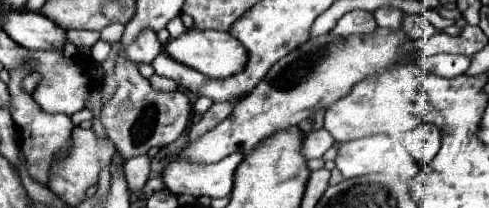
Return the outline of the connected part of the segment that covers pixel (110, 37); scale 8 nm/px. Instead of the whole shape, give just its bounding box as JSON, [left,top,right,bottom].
[100,23,124,43]

